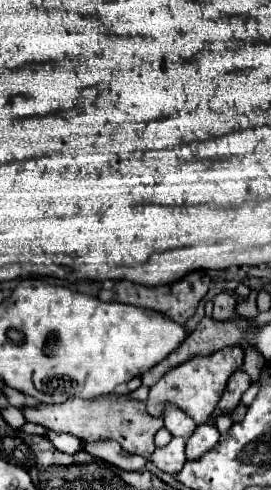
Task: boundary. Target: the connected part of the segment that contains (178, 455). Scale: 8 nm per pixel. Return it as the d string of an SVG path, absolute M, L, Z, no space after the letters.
M174 437L166 447L156 449L156 451L152 453L150 461L152 461L158 469L162 469L162 471L166 471L166 473L176 473L178 469L182 469L182 465L186 462L185 446L186 439Z

